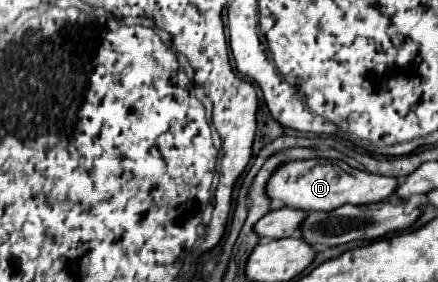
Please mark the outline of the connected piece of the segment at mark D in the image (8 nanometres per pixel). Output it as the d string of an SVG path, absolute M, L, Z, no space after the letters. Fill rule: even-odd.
M311 160L311 162L289 162L285 166L281 166L269 180L267 184L267 194L273 200L283 202L285 206L293 206L293 208L301 208L301 210L325 210L331 212L337 206L343 204L353 204L353 206L363 206L369 202L381 202L387 200L395 194L399 182L395 178L387 178L387 176L377 176L371 172L361 172L355 168L343 168L331 162L319 162L319 160Z

